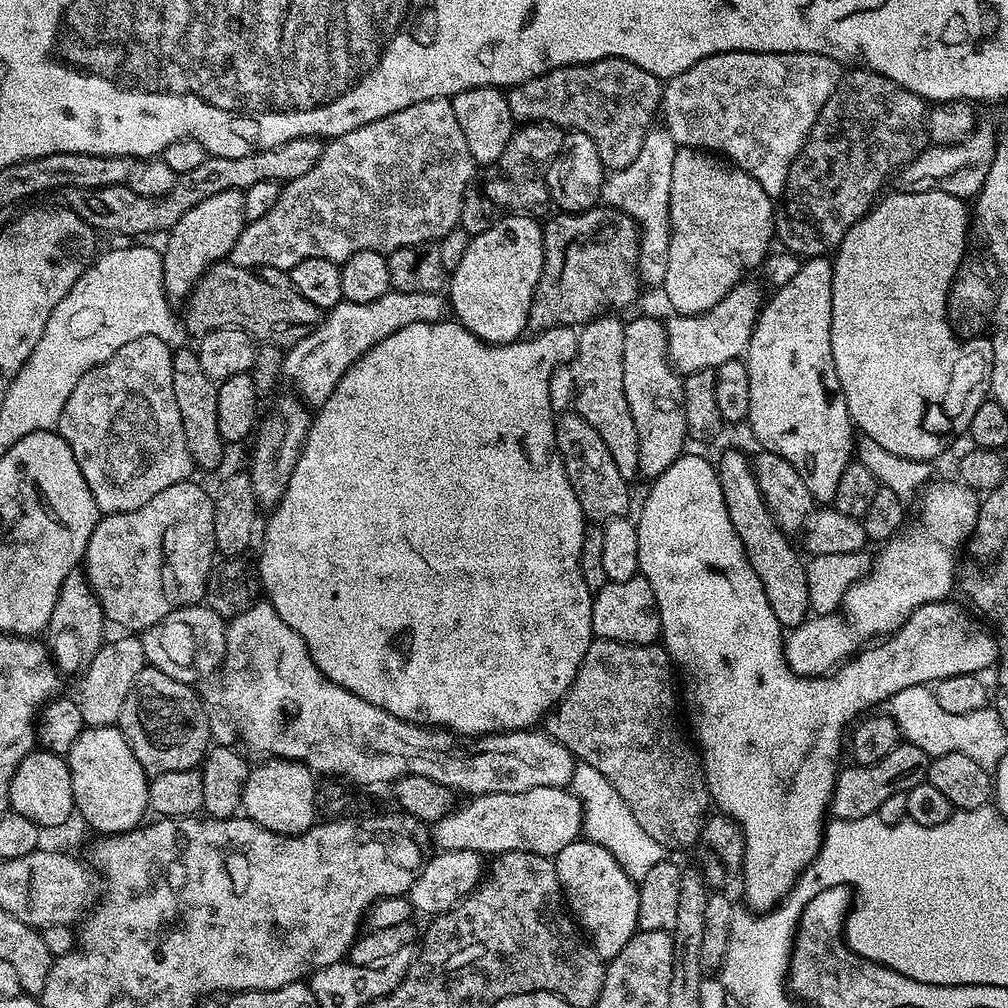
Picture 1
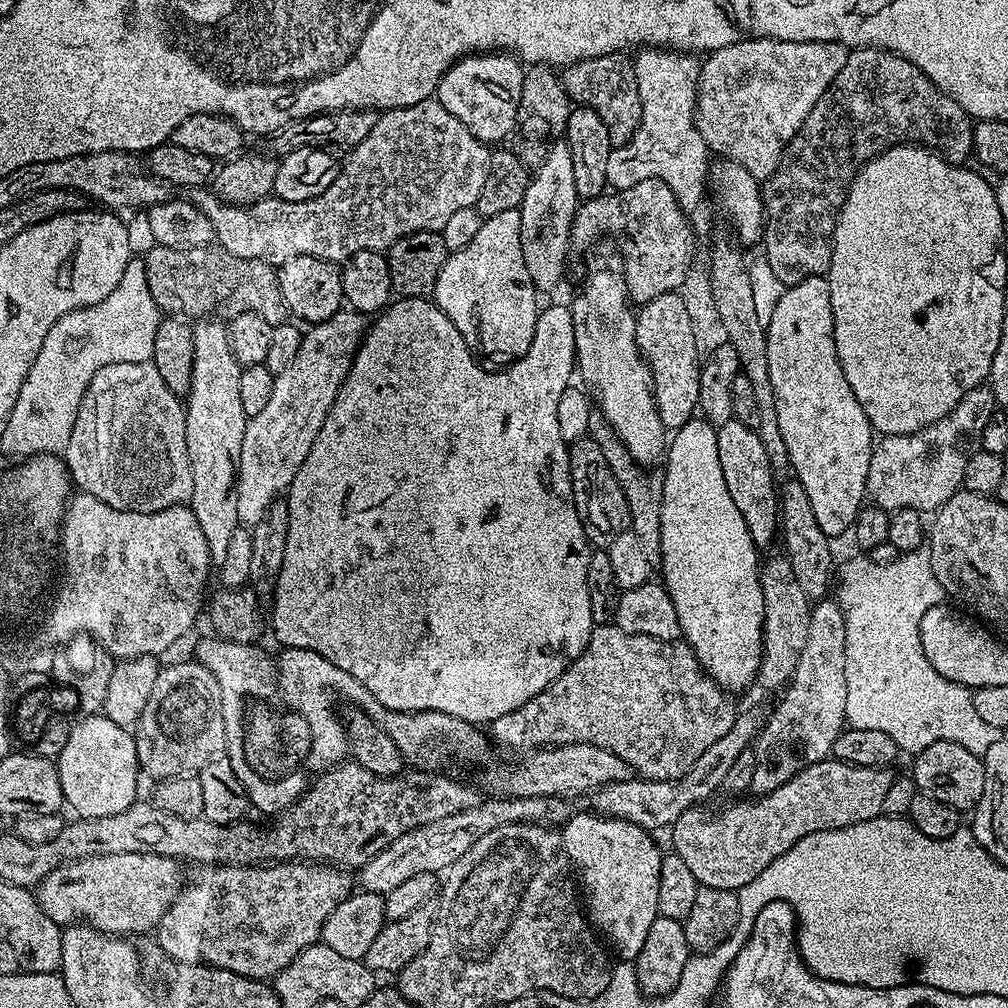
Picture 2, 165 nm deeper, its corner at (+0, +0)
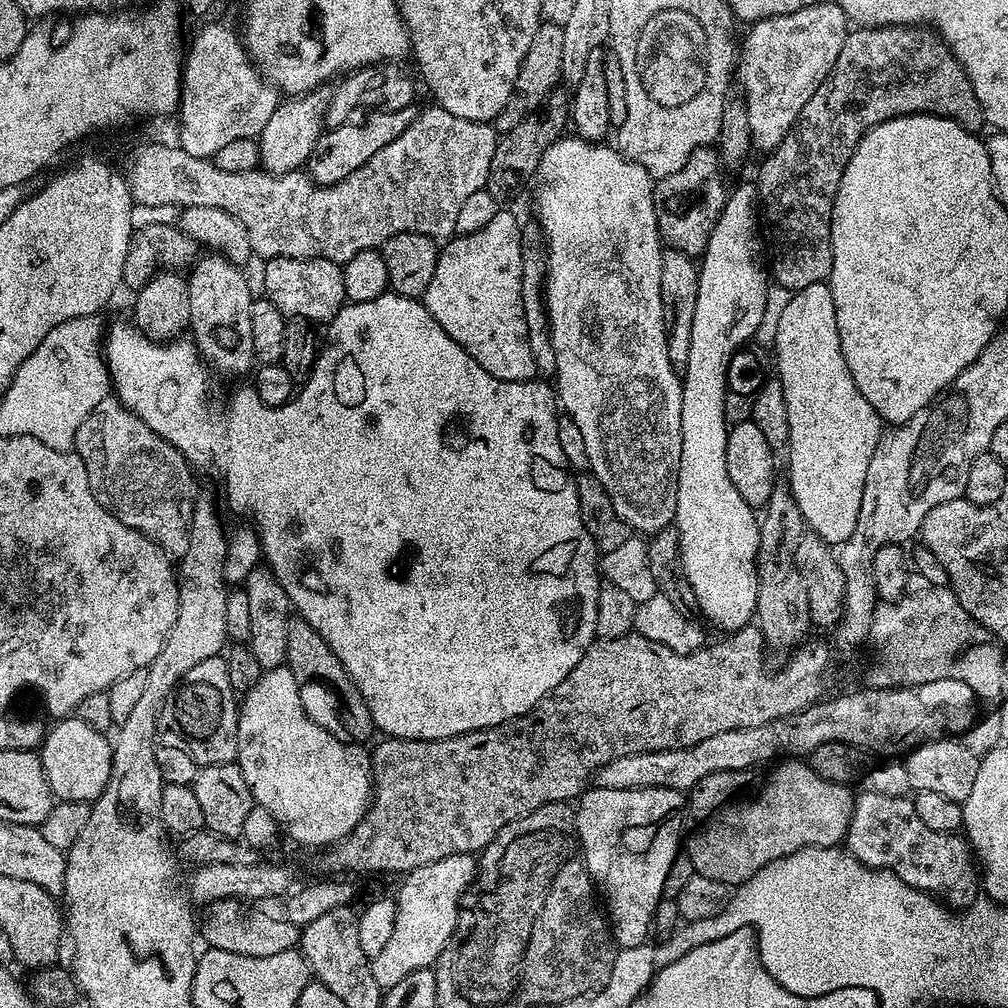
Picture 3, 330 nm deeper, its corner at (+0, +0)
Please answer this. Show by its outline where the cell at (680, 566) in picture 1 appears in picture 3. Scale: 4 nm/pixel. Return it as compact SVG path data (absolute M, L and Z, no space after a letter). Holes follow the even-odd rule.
M755 183L740 184L736 189L727 193L724 209L721 210L716 220L714 230L708 239L708 245L702 259L698 264L700 277L698 278L698 302L694 302L694 322L690 330L690 358L682 365L682 458L678 470L678 494L676 495L676 519L674 527L680 539L680 565L684 568L686 578L694 590L694 598L700 607L699 615L705 616L716 628L721 628L721 633L731 634L739 628L749 627L756 615L756 603L758 602L758 578L756 577L756 555L758 554L758 542L760 541L760 525L754 509L746 502L742 502L742 494L734 490L734 482L730 482L730 474L726 470L726 438L730 427L729 421L724 421L724 396L728 392L728 363L736 352L745 347L747 340L751 341L758 330L758 322L762 322L762 310L766 308L766 294L770 287L770 276L765 265L759 264L760 248L762 252L762 224L758 219L757 208L758 193Z

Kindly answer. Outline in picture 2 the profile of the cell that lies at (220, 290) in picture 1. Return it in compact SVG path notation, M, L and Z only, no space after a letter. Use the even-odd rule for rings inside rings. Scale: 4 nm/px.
M211 243L197 248L152 246L143 262L150 294L154 294L154 302L161 313L180 313L188 318L219 318L227 322L238 314L253 312L262 314L262 318L274 326L289 319L288 307L278 290L276 268L261 260L238 258Z

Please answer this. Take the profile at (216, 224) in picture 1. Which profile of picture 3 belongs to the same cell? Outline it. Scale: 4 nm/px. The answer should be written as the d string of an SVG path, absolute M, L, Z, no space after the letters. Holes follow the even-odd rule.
M324 90L305 92L302 96L294 96L277 103L274 114L270 114L270 122L262 126L258 143L260 145L259 167L271 176L281 176L287 172L295 172L307 165L308 158L318 138L325 131L324 115L328 109L329 93Z

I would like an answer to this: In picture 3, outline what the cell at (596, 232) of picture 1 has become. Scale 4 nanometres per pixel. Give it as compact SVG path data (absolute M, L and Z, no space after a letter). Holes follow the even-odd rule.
M715 147L699 148L690 154L686 166L669 176L659 177L655 181L652 189L652 198L654 200L654 210L656 211L656 221L660 231L660 239L669 248L676 248L682 254L693 258L703 257L710 234L714 230L716 220L724 209L726 199L726 187L724 188L724 176L722 173L720 155Z

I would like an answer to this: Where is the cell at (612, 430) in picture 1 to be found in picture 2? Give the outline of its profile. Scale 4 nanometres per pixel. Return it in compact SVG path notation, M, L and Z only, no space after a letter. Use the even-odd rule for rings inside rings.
M599 414L590 418L588 436L602 446L602 454L606 454L606 462L610 462L610 470L614 470L614 478L618 478L618 486L622 486L622 494L626 494L628 507L628 522L630 530L638 534L638 542L644 551L646 562L656 570L660 566L662 554L662 490L664 489L664 474L660 470L645 470L637 464L636 459L626 450L626 446L616 437L616 431L608 421Z

